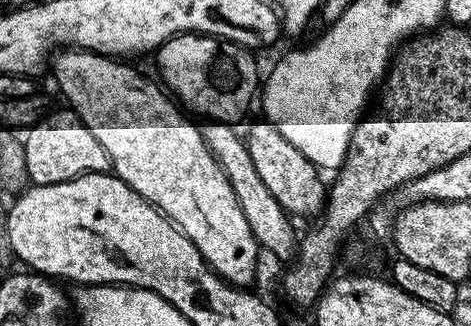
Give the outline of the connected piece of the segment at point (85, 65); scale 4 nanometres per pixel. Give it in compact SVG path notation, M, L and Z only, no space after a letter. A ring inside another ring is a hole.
M64 49L55 59L56 83L68 98L67 106L90 129L90 133L98 137L98 145L106 149L114 174L126 181L126 185L130 185L147 203L153 203L160 214L168 216L177 229L190 237L198 253L202 253L208 266L221 279L233 287L251 288L251 283L256 279L258 244L242 213L242 205L238 205L238 197L234 197L234 189L226 173L222 173L218 161L206 145L201 128L176 112L177 104L165 94L159 82L151 83L142 72L127 67L124 64L127 62L119 58L95 55L93 51Z

